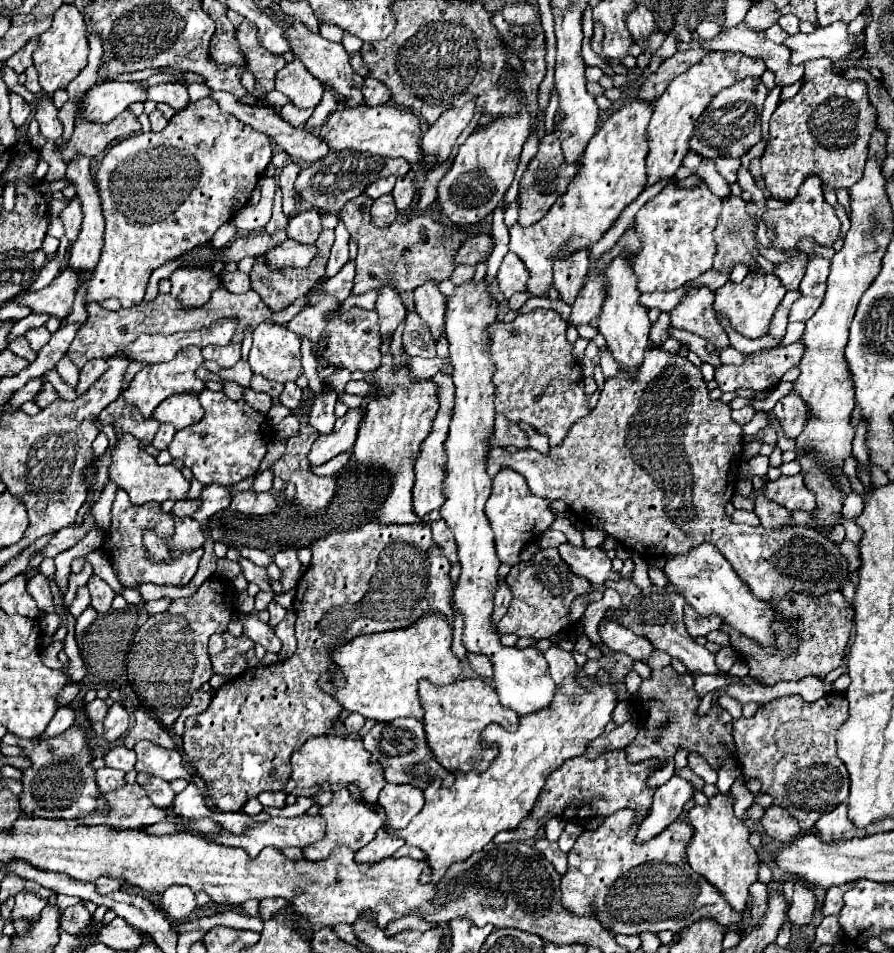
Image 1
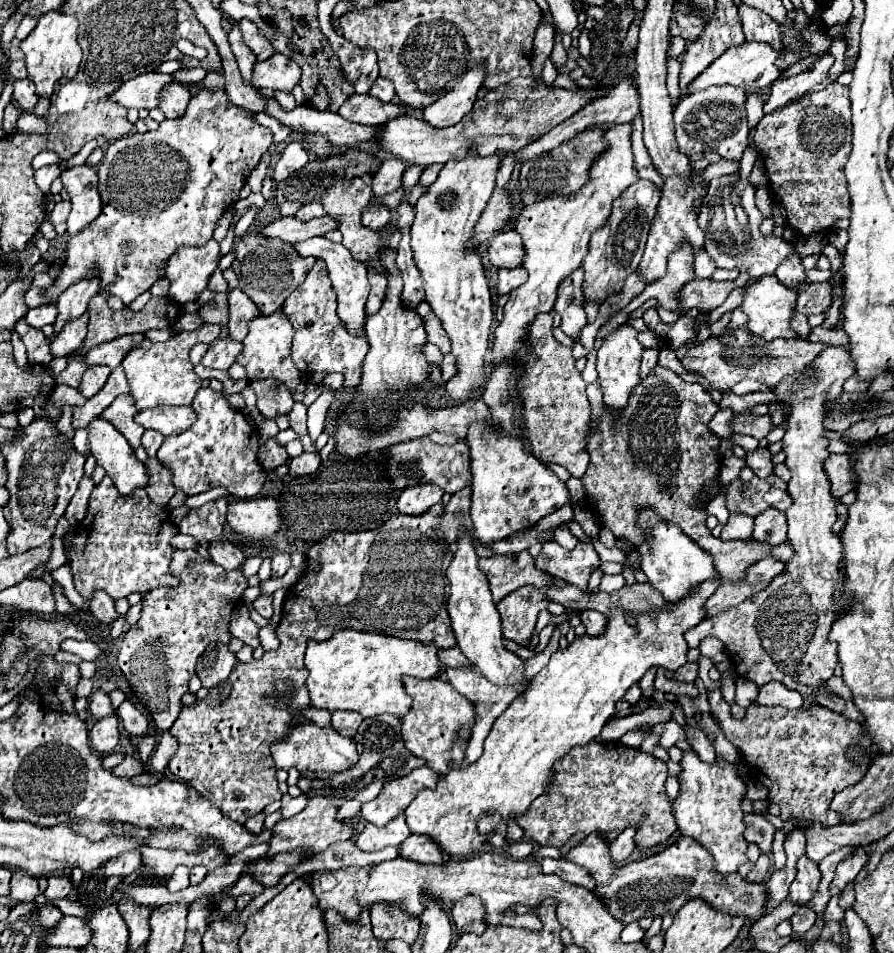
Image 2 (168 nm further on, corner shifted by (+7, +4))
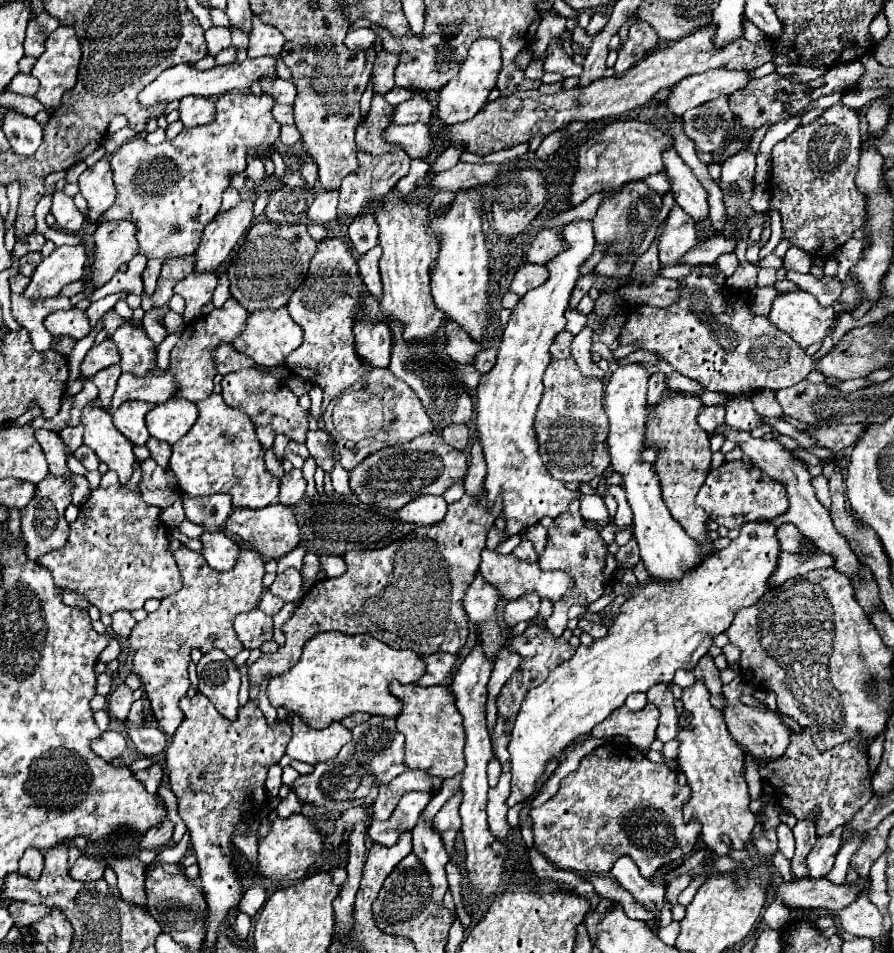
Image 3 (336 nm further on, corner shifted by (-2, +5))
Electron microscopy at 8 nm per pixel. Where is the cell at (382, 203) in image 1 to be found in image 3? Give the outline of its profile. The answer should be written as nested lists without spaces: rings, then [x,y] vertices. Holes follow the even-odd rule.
[[[370,213],[360,219],[354,219],[348,227],[348,237],[352,241],[352,247],[360,255],[364,255],[366,251],[370,251],[372,247],[378,245],[376,235],[378,235],[378,227],[376,227],[376,221],[372,219]]]

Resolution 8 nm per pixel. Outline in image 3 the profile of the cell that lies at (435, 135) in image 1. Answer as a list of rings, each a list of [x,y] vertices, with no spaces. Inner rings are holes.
[[[478,39],[470,45],[466,59],[460,65],[458,75],[440,89],[440,101],[438,101],[438,115],[446,125],[456,125],[472,119],[488,101],[490,91],[496,87],[498,73],[502,69],[500,59],[500,43],[496,39]]]

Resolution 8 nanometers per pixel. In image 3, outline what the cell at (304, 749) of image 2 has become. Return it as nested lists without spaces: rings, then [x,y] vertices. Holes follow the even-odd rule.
[[[300,715],[290,717],[292,739],[286,747],[286,753],[292,759],[316,765],[338,755],[338,751],[352,739],[350,731],[342,723],[332,723],[326,729],[310,727]]]

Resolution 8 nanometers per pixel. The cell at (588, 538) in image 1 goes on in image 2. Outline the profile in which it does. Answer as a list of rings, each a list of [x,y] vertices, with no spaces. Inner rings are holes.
[[[559,528],[555,534],[553,534],[553,538],[563,546],[563,548],[575,548],[581,540],[577,538],[577,536],[573,536],[567,528]]]

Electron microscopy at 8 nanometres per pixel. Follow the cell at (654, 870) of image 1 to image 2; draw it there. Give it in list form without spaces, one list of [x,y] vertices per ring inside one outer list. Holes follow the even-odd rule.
[[[593,832],[583,842],[573,846],[565,858],[589,872],[589,876],[595,880],[597,898],[621,924],[639,922],[641,918],[663,918],[667,914],[675,916],[679,908],[691,898],[701,898],[713,910],[719,910],[723,914],[757,920],[763,914],[767,898],[763,884],[751,884],[739,874],[715,876],[715,872],[711,872],[711,860],[707,860],[707,852],[699,848],[699,842],[687,836],[677,838],[671,846],[665,846],[661,852],[649,858],[617,866],[609,856],[607,840],[603,840],[599,832]]]

